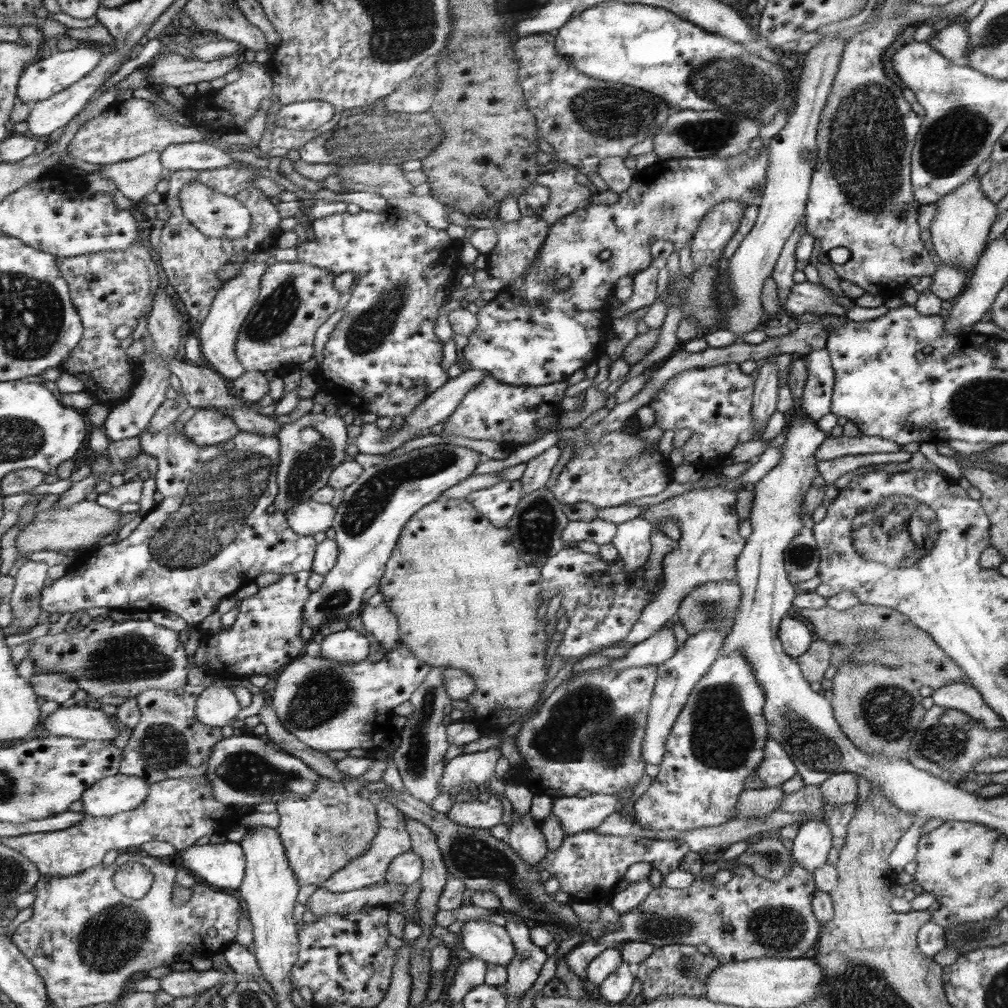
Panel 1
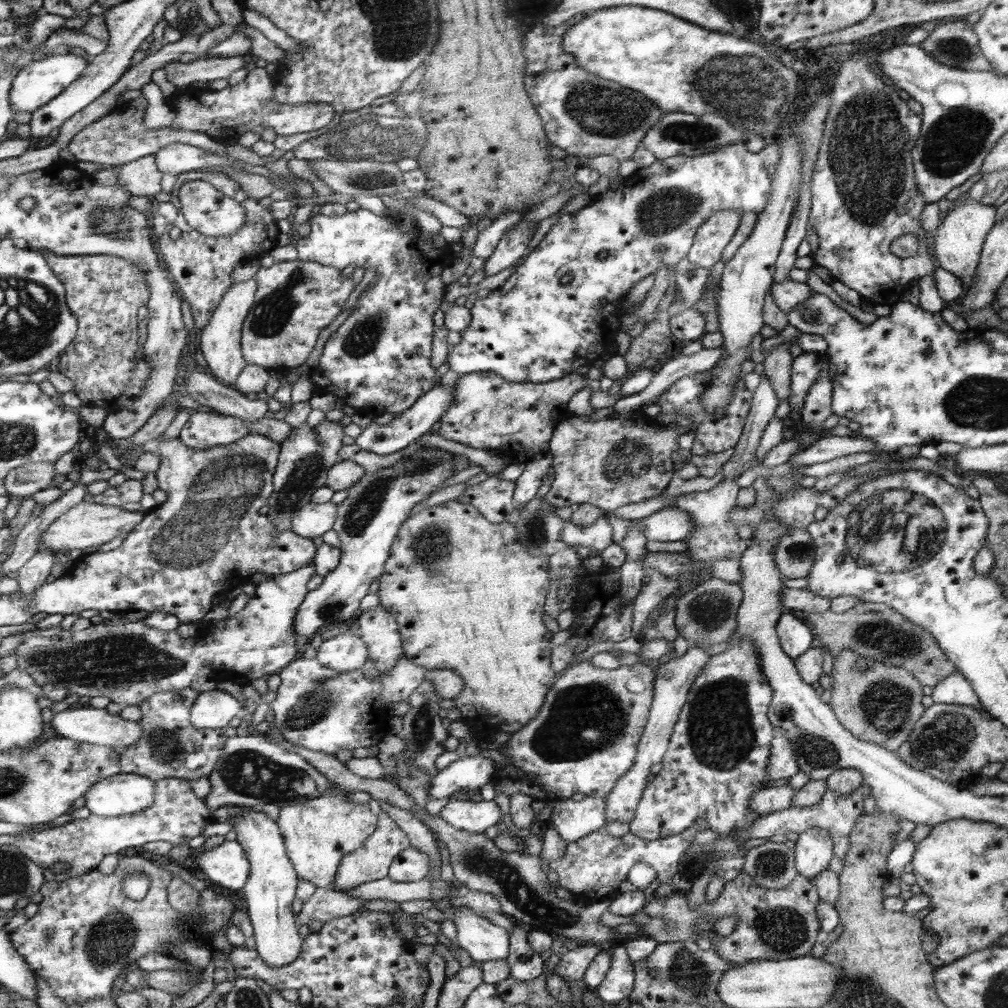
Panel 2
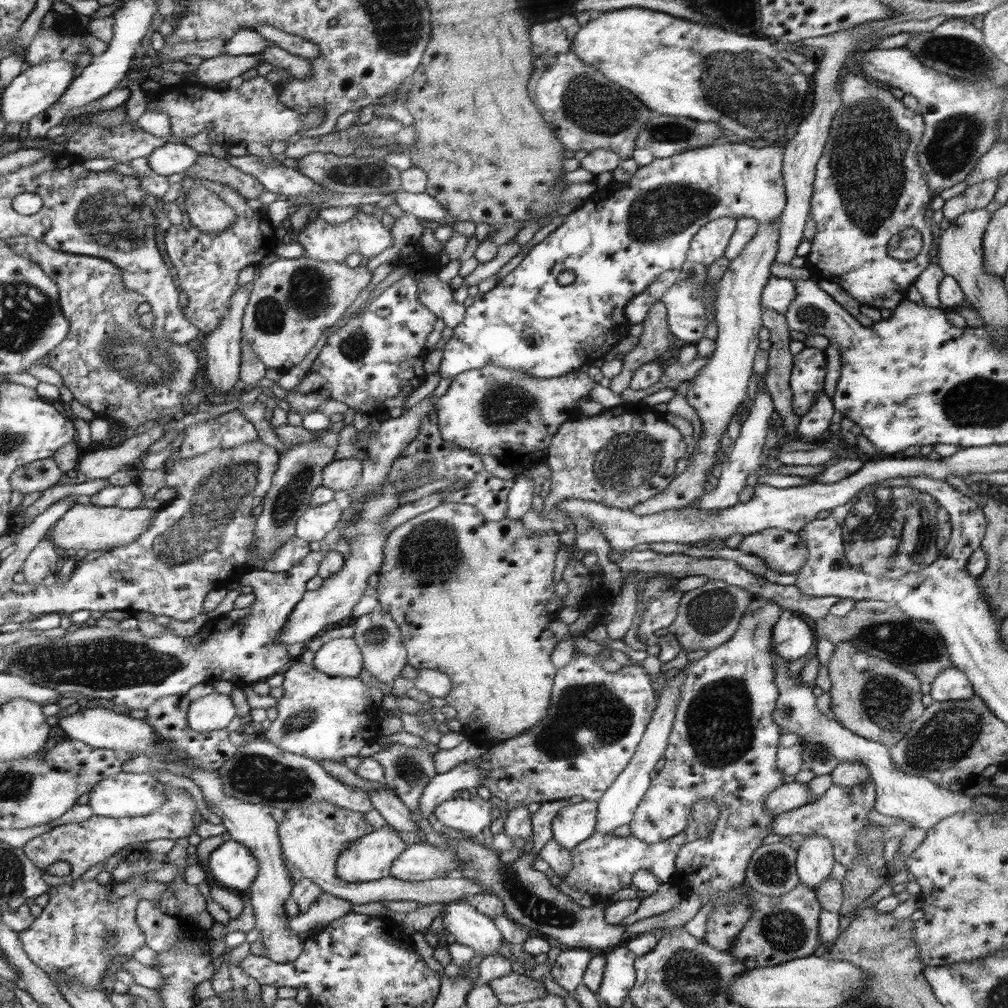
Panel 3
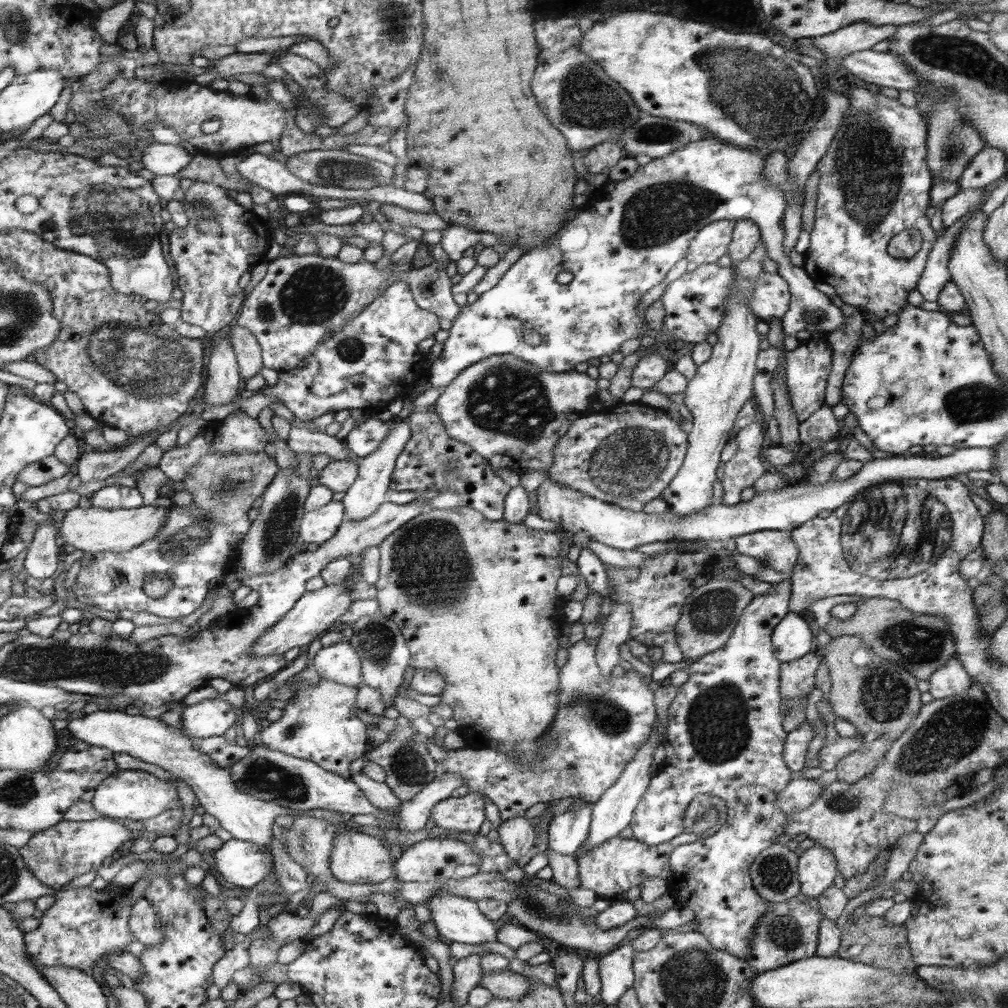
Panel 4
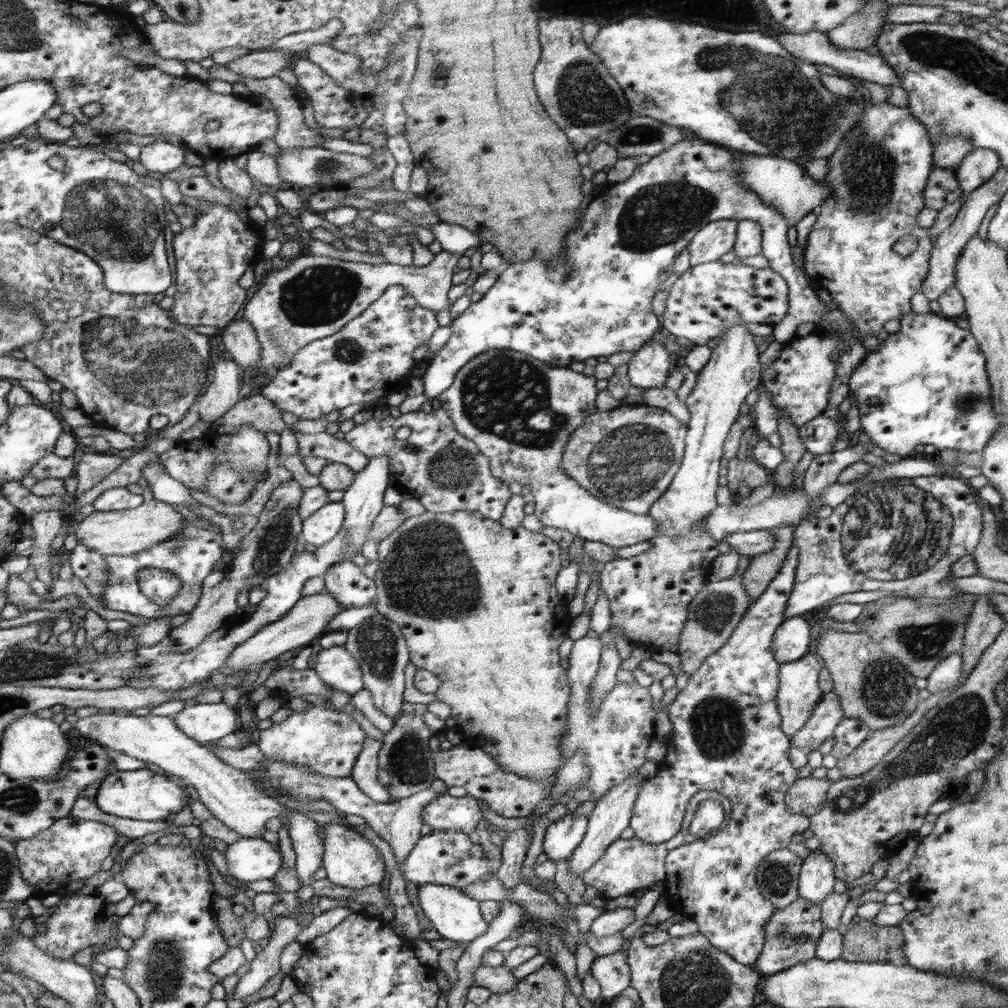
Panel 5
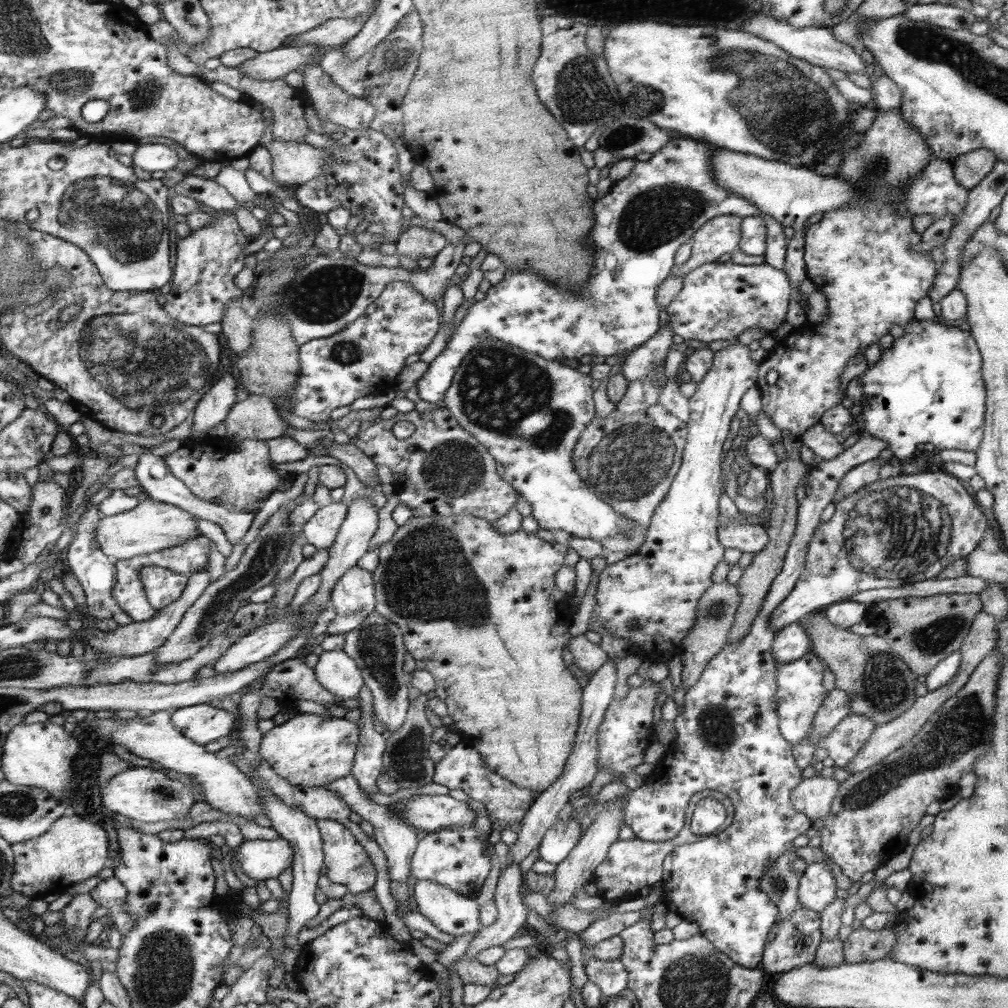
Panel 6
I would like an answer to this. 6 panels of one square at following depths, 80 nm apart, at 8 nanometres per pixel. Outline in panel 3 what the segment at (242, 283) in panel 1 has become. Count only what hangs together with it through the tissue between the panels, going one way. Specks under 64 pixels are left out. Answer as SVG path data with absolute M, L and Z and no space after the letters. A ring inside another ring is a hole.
M253 283L238 286L238 291L234 293L231 300L231 310L223 316L221 324L212 332L203 334L199 339L200 347L204 350L204 359L207 360L206 370L204 374L209 377L209 383L213 392L230 392L234 388L234 384L238 382L238 370L241 370L241 340L243 338L242 317L245 314L245 306L250 300L253 293Z

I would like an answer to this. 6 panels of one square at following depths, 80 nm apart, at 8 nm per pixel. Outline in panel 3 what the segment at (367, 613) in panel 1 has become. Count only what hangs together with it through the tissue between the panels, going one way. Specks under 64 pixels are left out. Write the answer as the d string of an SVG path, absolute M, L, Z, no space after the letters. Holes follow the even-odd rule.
M378 610L363 614L362 617L356 620L354 628L354 638L358 642L358 647L362 650L366 671L370 672L378 682L392 685L402 669L408 665L408 658L406 658L408 654L398 624L394 622L389 614Z

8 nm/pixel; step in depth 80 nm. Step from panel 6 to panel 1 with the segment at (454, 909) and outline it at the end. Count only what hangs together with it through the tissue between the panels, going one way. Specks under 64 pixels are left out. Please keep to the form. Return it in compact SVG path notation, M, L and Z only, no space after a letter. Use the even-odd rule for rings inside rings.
M467 920L457 935L461 948L484 964L507 966L515 957L515 946L508 931L490 921Z

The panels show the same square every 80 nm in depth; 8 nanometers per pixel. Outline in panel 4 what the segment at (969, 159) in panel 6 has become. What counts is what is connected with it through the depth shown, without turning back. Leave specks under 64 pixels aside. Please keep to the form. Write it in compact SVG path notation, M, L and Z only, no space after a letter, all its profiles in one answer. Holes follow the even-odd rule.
M984 146L966 166L964 174L957 182L959 189L984 189L1002 176L1007 176L1006 160L1004 151Z

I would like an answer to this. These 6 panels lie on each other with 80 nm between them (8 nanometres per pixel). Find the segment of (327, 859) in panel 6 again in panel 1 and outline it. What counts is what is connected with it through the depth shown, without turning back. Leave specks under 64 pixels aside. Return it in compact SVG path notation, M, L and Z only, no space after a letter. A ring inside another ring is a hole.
M382 800L380 804L378 804L378 808L380 823L376 836L371 840L372 844L370 848L367 848L360 856L350 860L344 868L335 872L328 880L325 880L318 887L322 887L324 890L330 892L343 893L360 890L362 887L368 885L377 885L385 881L385 876L392 860L399 854L412 850L412 841L405 827L406 816L401 809L396 808L396 806L385 800Z

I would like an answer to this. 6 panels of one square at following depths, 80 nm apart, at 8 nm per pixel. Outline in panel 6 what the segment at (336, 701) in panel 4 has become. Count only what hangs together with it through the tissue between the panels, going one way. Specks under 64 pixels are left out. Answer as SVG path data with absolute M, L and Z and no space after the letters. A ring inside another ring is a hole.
M297 712L292 719L264 733L259 755L278 776L287 780L292 786L322 787L330 785L337 778L352 774L359 744L360 725L358 722L334 715Z

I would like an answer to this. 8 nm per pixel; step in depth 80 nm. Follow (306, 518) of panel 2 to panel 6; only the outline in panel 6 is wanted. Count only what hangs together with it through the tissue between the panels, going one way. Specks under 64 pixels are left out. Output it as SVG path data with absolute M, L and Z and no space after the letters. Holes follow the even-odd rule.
M341 502L319 508L303 526L302 533L307 543L313 544L316 549L332 546L347 516L348 506Z

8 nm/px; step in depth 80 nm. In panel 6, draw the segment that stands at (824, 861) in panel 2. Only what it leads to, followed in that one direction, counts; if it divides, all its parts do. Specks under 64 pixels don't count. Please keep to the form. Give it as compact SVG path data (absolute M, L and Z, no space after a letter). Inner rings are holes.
M826 863L807 864L799 880L797 898L807 910L822 913L836 899L836 879Z

